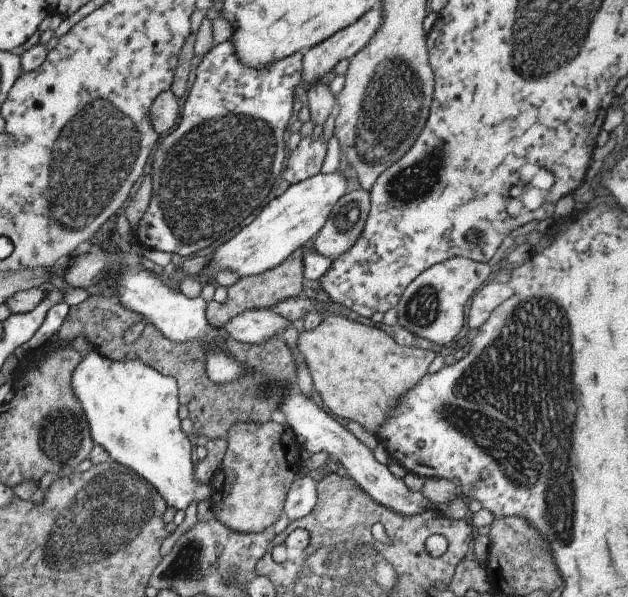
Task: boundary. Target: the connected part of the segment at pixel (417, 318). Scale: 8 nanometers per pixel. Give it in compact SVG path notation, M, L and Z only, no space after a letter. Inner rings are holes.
M466 257L449 258L433 264L410 282L402 293L399 303L395 308L398 317L397 324L433 342L436 350L441 345L453 342L456 335L462 330L464 320L466 320L466 312L464 312L466 310L466 302L470 301L473 295L479 290L478 288L488 280L488 276L490 276L492 271L492 268L486 263L479 263Z

